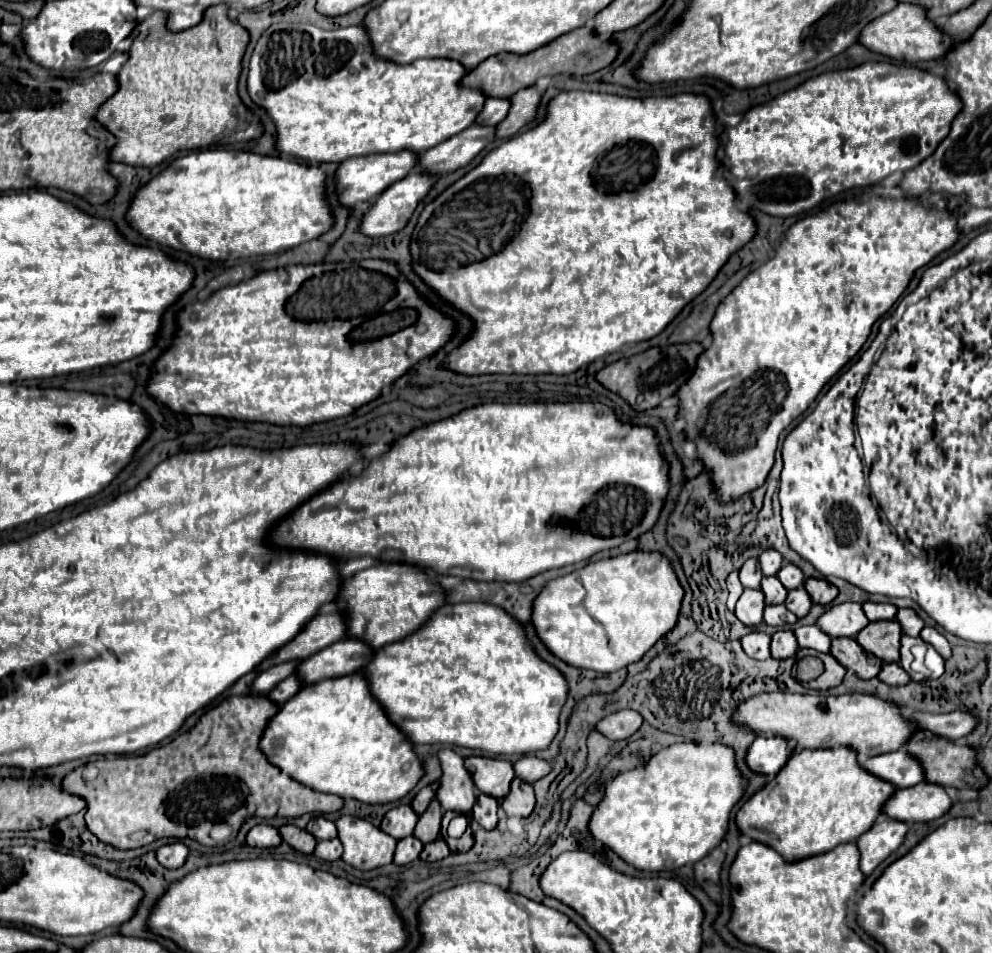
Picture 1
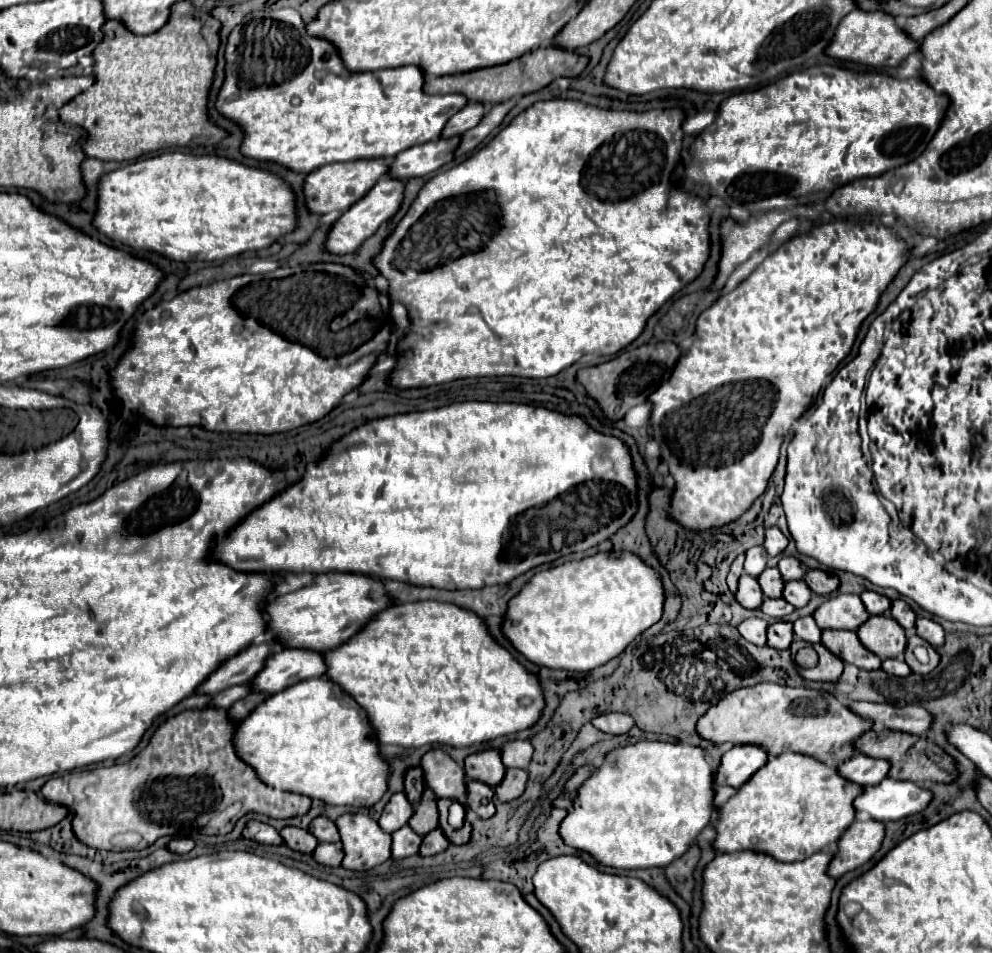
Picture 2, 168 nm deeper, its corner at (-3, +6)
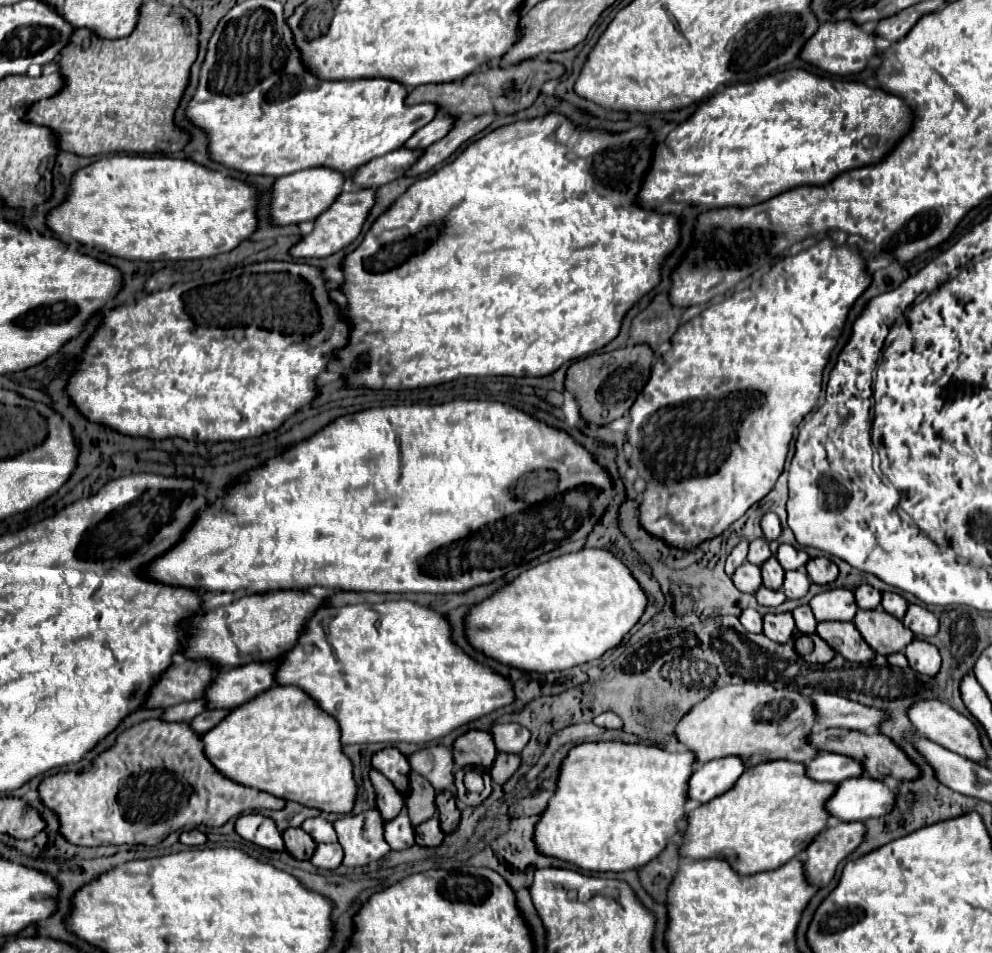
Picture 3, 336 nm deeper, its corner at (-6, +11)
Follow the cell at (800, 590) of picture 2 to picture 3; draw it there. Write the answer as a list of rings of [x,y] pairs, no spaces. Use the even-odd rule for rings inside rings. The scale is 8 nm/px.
[[[794,570],[794,572],[786,572],[786,578],[784,578],[784,594],[788,596],[788,600],[796,600],[796,598],[802,598],[808,588],[810,588],[810,578],[804,570]]]

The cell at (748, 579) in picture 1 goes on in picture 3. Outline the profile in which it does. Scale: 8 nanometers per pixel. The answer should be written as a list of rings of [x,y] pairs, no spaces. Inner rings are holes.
[[[758,538],[754,542],[750,542],[750,552],[748,552],[748,562],[754,566],[762,566],[768,558],[772,556],[768,542],[764,538]]]

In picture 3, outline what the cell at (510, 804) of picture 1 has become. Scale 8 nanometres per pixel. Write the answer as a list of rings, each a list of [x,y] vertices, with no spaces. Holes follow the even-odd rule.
[[[500,752],[496,762],[492,764],[490,776],[496,784],[506,784],[510,780],[510,776],[520,768],[520,756],[516,754],[504,754]]]

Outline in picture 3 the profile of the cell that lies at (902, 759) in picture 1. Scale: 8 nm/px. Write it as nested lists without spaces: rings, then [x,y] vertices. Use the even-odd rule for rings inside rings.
[[[820,752],[810,764],[808,764],[808,776],[820,782],[844,782],[852,776],[862,776],[864,766],[856,762],[854,758],[844,758],[842,754],[832,752]]]

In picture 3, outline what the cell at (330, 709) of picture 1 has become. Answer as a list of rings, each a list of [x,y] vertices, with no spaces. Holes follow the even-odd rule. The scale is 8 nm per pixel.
[[[272,686],[254,700],[232,710],[216,728],[206,732],[202,740],[208,760],[240,784],[248,784],[272,796],[294,800],[324,812],[352,812],[354,808],[358,786],[352,772],[352,760],[342,750],[340,724],[330,714],[324,714],[318,702],[296,686]]]

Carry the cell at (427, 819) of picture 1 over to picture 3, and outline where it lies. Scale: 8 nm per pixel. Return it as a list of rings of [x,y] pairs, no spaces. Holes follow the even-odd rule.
[[[416,772],[410,774],[410,786],[412,792],[406,798],[406,810],[412,826],[418,826],[436,814],[436,790],[424,776]]]

